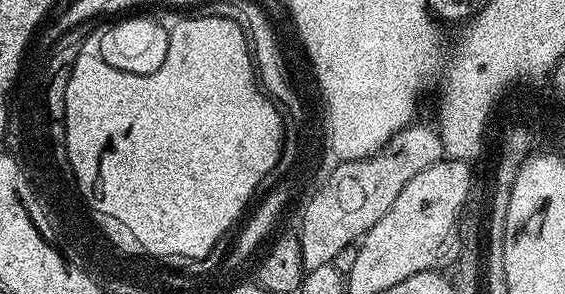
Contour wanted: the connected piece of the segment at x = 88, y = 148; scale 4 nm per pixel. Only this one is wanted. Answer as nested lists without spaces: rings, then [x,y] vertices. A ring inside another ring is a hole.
[[[190,16],[169,29],[170,41],[168,54],[160,62],[160,70],[152,74],[132,74],[108,66],[97,51],[82,52],[69,65],[70,77],[66,91],[66,149],[68,162],[76,174],[82,199],[87,204],[108,210],[113,216],[119,216],[130,223],[130,228],[137,232],[139,239],[154,251],[173,250],[187,256],[199,255],[200,250],[212,252],[217,249],[218,239],[243,219],[242,211],[249,200],[255,199],[256,193],[265,176],[276,167],[283,146],[283,123],[279,109],[272,103],[271,97],[260,87],[256,79],[256,65],[252,59],[252,48],[248,43],[247,33],[237,19],[229,20],[226,16]]]

